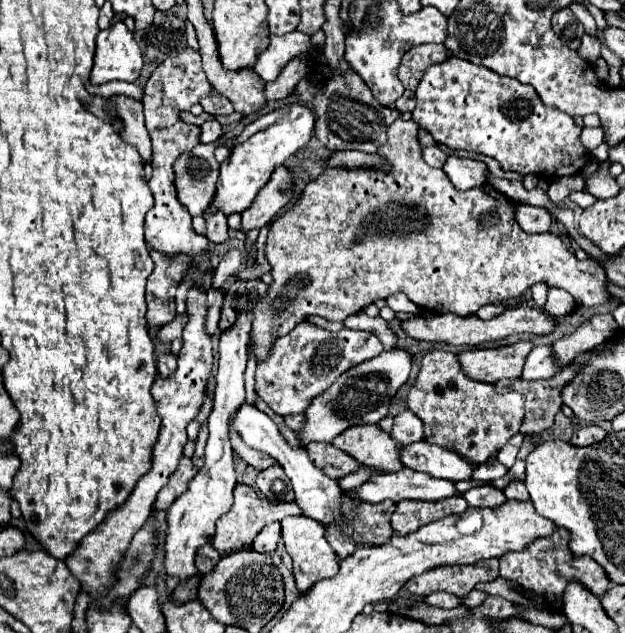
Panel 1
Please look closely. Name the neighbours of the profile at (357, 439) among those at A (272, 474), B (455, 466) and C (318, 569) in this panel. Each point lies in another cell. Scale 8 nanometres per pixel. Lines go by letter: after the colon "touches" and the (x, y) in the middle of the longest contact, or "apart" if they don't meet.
A: apart
B: touches (399, 456)
C: apart

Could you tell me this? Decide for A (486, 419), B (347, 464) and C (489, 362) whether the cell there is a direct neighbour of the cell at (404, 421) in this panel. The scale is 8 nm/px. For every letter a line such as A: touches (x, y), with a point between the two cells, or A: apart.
A: touches (419, 419)
B: apart
C: apart

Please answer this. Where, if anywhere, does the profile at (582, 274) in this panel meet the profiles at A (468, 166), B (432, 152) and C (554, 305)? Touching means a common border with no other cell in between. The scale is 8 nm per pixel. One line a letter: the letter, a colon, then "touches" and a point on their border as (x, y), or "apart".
A: touches (455, 186)
B: touches (427, 163)
C: touches (566, 291)

